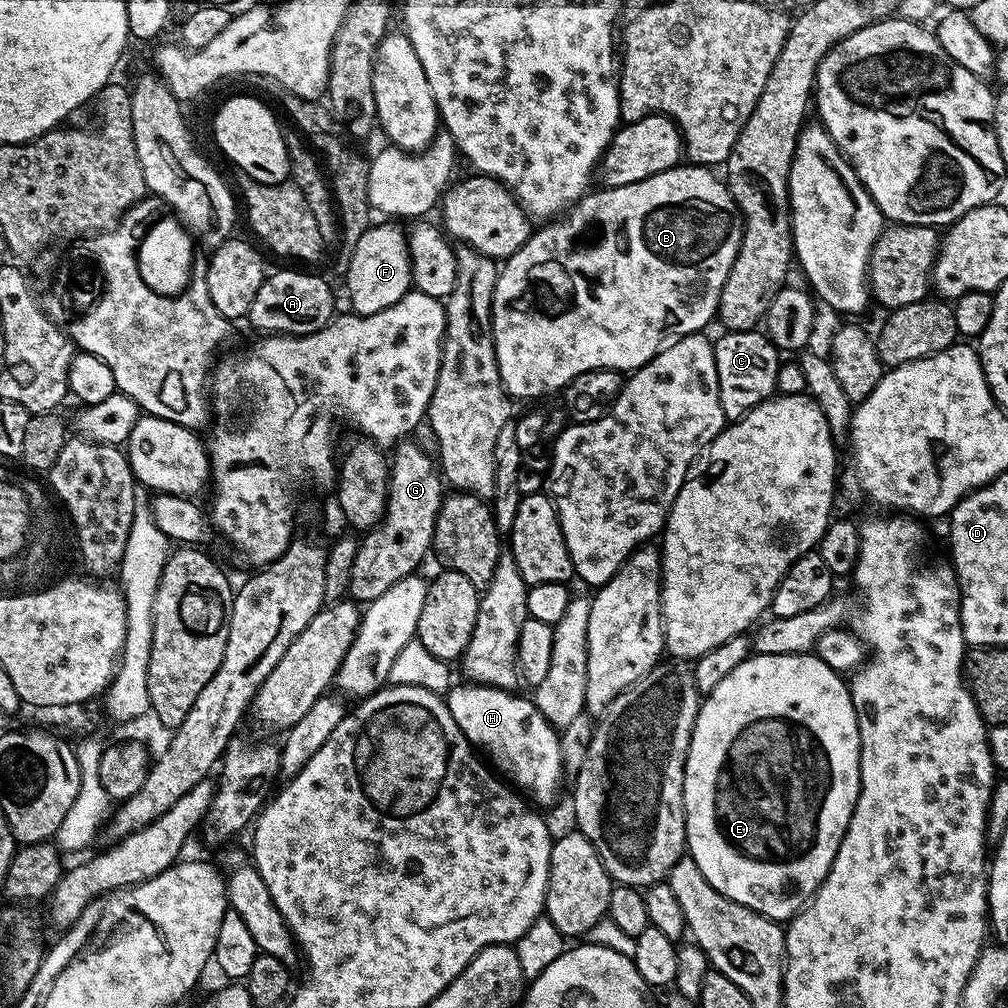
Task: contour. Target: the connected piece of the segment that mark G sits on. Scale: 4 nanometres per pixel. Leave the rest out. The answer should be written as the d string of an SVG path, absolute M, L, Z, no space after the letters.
M408 442L397 443L394 448L396 453L390 456L388 505L384 508L384 518L365 535L368 536L365 540L359 541L356 549L356 557L354 558L354 566L350 570L350 582L347 590L347 595L356 602L361 602L360 600L371 602L374 598L386 594L386 590L390 590L390 586L394 586L394 582L413 575L419 569L416 567L423 562L424 555L427 552L429 555L432 548L432 535L436 529L436 515L440 513L442 499L442 491L440 492L442 476L433 457L431 460L416 444L404 443Z

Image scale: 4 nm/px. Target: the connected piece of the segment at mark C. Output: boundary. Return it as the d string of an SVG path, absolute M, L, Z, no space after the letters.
M725 331L724 336L715 337L714 351L716 353L716 369L718 370L718 386L720 387L720 405L725 417L735 422L751 408L758 407L762 401L769 399L776 392L776 375L782 360L778 358L778 349L763 331L751 332Z

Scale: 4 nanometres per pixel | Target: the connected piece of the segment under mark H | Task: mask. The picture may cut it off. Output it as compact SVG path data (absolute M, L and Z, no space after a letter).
M463 683L453 685L446 693L448 709L460 732L491 761L505 781L511 782L521 793L529 792L540 804L550 803L560 788L562 777L562 747L556 737L559 736L557 729L531 699L512 696L516 694L502 688Z

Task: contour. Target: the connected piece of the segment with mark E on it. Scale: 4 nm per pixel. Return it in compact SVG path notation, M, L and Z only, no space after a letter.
M770 654L769 656L749 655L712 692L703 697L700 713L692 727L692 741L688 744L688 757L684 760L684 834L686 852L702 870L704 880L714 886L726 898L762 914L777 922L793 919L813 899L817 888L824 882L832 869L832 863L844 832L860 796L860 731L856 711L852 705L852 693L845 677L835 672L826 662L814 654Z

